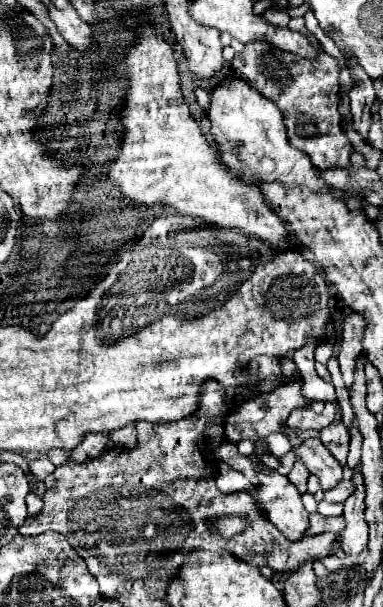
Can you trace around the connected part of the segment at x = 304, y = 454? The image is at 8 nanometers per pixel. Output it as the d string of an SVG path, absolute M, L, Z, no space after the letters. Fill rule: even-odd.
M309 438L301 446L291 448L291 452L307 466L311 474L319 478L323 490L329 490L339 480L343 480L341 464L335 460L335 456L325 448L325 444L319 438Z

